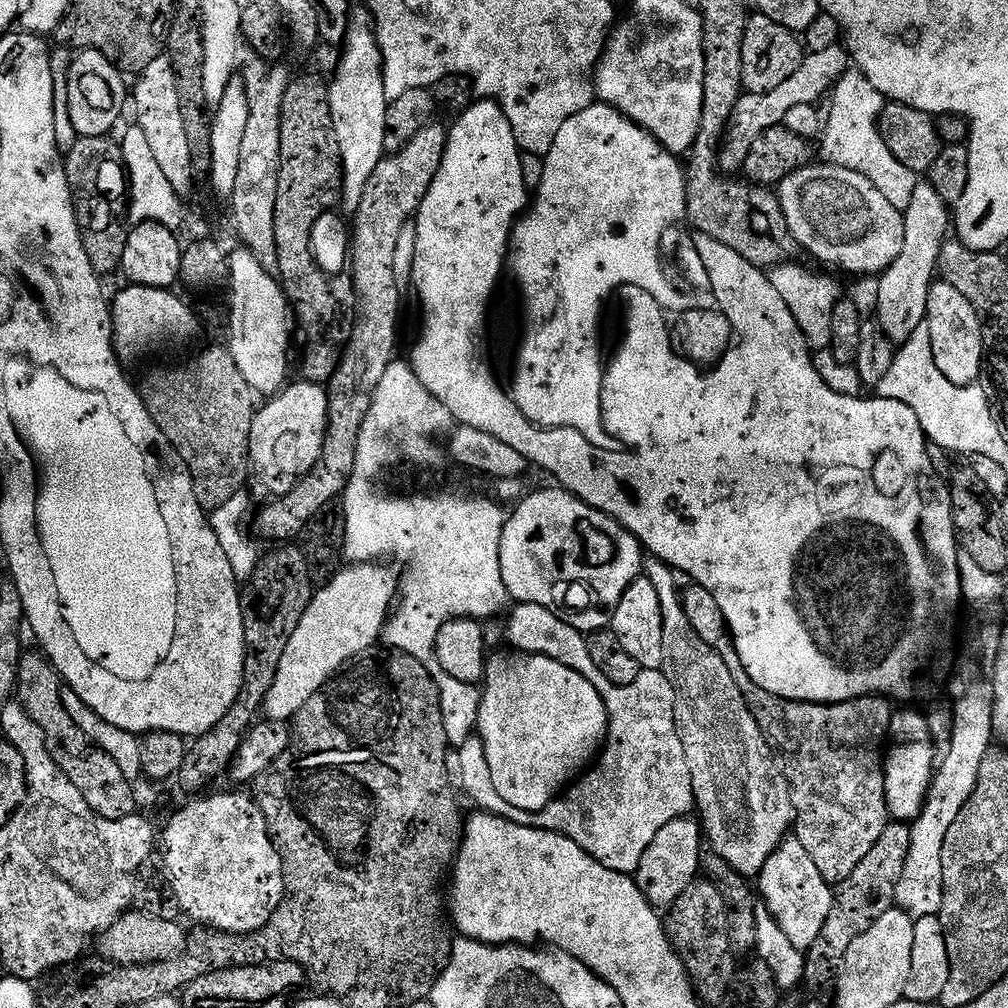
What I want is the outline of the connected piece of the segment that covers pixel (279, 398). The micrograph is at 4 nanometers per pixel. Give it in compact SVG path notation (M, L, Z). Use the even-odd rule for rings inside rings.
M297 379L297 384L289 383L267 401L268 404L257 411L250 426L250 446L248 462L251 475L269 493L269 497L285 496L306 473L318 462L322 454L324 439L328 433L328 394L325 385L311 384L309 380Z

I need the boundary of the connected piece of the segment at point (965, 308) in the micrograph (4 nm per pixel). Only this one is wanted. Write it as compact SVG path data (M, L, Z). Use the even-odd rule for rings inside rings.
M943 282L933 283L930 290L928 301L925 308L926 331L928 333L928 344L932 347L932 359L937 368L942 370L942 374L950 382L954 382L958 386L967 386L975 384L981 379L982 369L986 364L986 353L984 351L984 330L982 321L977 316L974 306L966 298L962 298L962 294L958 294L958 290L954 290L954 286Z

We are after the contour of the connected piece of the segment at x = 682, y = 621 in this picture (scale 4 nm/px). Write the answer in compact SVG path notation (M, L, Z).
M652 558L646 564L646 578L654 586L654 590L658 590L658 602L662 602L662 662L664 663L662 671L676 695L676 729L682 738L682 750L686 750L686 762L690 766L692 789L696 795L694 808L697 813L700 811L698 820L702 825L703 835L706 837L707 843L708 840L712 843L709 844L711 851L716 852L722 858L726 858L726 862L730 862L730 866L734 866L734 870L739 872L741 876L745 878L759 877L762 866L770 858L770 854L774 854L777 846L789 835L794 824L792 795L788 789L788 783L777 757L768 744L768 739L765 738L763 730L760 729L760 721L754 718L753 708L746 706L746 698L742 696L742 690L738 690L738 682L734 682L733 676L730 675L730 669L726 667L726 662L722 662L720 655L710 646L706 646L706 642L702 642L702 638L698 638L698 630L694 630L694 626L690 626L690 618L686 618L681 589L679 587L676 589L677 573L660 560Z

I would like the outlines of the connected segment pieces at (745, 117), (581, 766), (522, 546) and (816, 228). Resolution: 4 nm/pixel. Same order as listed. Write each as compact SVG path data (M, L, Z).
M837 43L830 46L830 50L808 52L804 61L798 66L798 70L794 70L794 74L790 74L786 82L774 86L774 90L766 90L766 94L749 92L741 95L738 106L734 106L732 117L728 119L728 124L725 125L724 133L720 137L718 167L721 173L739 173L746 162L746 154L750 154L750 146L754 146L762 130L770 130L774 126L783 124L787 111L793 106L816 104L823 96L825 99L849 68L850 57L847 51Z
M507 650L508 652L496 652L487 657L484 665L484 678L482 681L482 695L480 697L480 712L477 714L475 731L480 737L484 747L484 757L490 770L490 778L494 782L494 790L510 806L514 806L523 812L541 812L551 800L561 795L593 763L598 749L603 745L608 734L608 711L604 705L604 699L598 694L598 690L585 676L570 670L562 662L551 660L545 656L536 656L533 652L519 650Z
M559 486L551 487L552 488L540 488L537 492L529 491L527 495L513 507L517 508L514 509L513 512L510 512L510 515L505 519L502 546L500 547L502 582L506 582L506 590L513 601L521 604L546 606L546 610L558 614L558 618L562 618L567 624L574 626L582 633L599 632L609 627L612 609L618 606L618 602L624 591L641 575L642 569L646 564L646 553L635 534L628 532L615 518L606 515L604 512L599 512L597 508L591 508L586 502L582 502L576 497L573 492L568 492Z
M827 162L810 163L780 181L778 197L788 235L824 264L872 278L884 273L902 250L903 211L890 206L878 186L854 170Z

